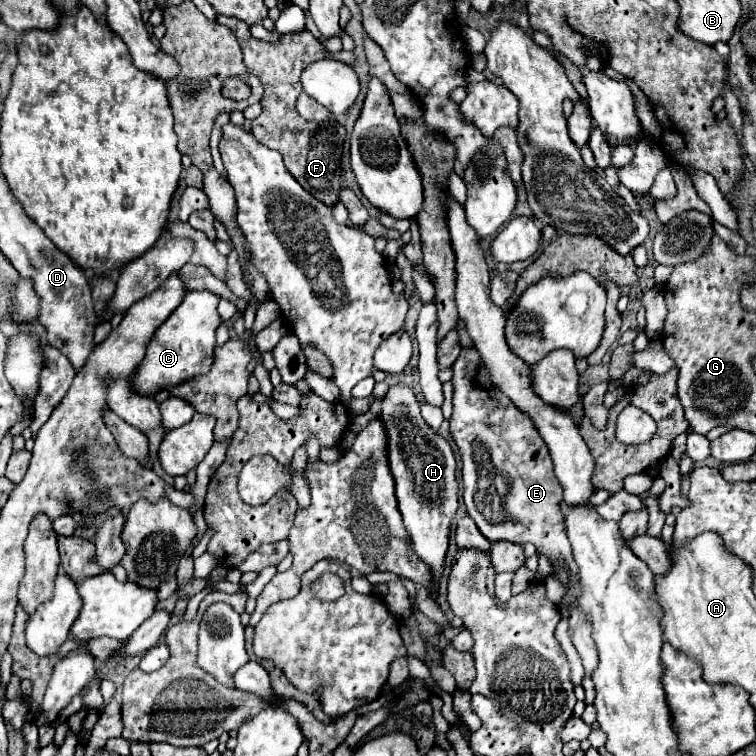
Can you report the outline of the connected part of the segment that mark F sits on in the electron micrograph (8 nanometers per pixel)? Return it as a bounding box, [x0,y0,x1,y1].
[217,16,345,206]

